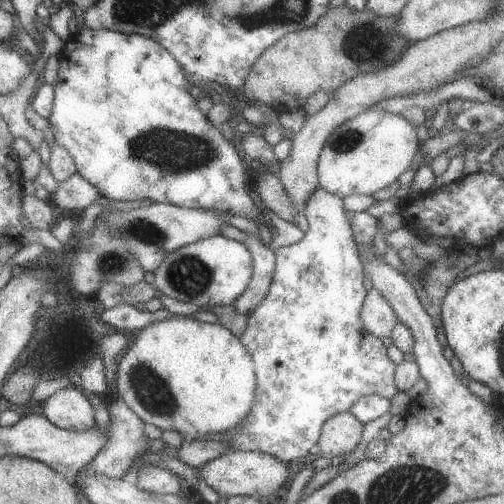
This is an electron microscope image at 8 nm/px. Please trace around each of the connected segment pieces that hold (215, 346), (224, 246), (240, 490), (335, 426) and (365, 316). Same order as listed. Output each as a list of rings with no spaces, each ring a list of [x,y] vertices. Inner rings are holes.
[[[172,313],[170,318],[164,318],[164,320],[160,320],[160,322],[148,324],[148,326],[140,328],[140,330],[137,330],[137,332],[132,335],[132,344],[128,346],[128,350],[123,352],[117,361],[116,376],[114,379],[116,390],[114,394],[120,396],[120,398],[126,402],[126,406],[128,406],[136,416],[139,416],[140,420],[145,424],[152,424],[162,431],[178,432],[178,434],[184,436],[186,441],[190,442],[204,440],[206,436],[218,438],[222,436],[226,430],[230,430],[234,428],[236,424],[240,424],[240,421],[248,416],[248,412],[250,412],[250,408],[252,408],[252,404],[254,404],[256,383],[255,366],[250,354],[248,354],[246,348],[242,346],[240,339],[228,328],[216,323],[208,323],[202,316],[192,318],[191,316],[182,316]]]
[[[217,234],[166,254],[153,273],[158,292],[212,310],[215,306],[232,305],[248,288],[253,273],[252,256],[244,243]]]
[[[228,451],[205,465],[202,464],[198,470],[202,474],[202,480],[224,498],[250,495],[260,499],[262,496],[274,494],[288,480],[288,466],[285,462],[258,451]]]
[[[350,411],[331,416],[323,424],[315,451],[320,456],[331,459],[344,454],[350,455],[362,438],[364,425]]]
[[[374,286],[368,290],[365,296],[360,311],[360,320],[362,320],[366,332],[381,339],[389,336],[396,328],[396,324],[400,324],[392,306],[386,302],[386,298]]]

